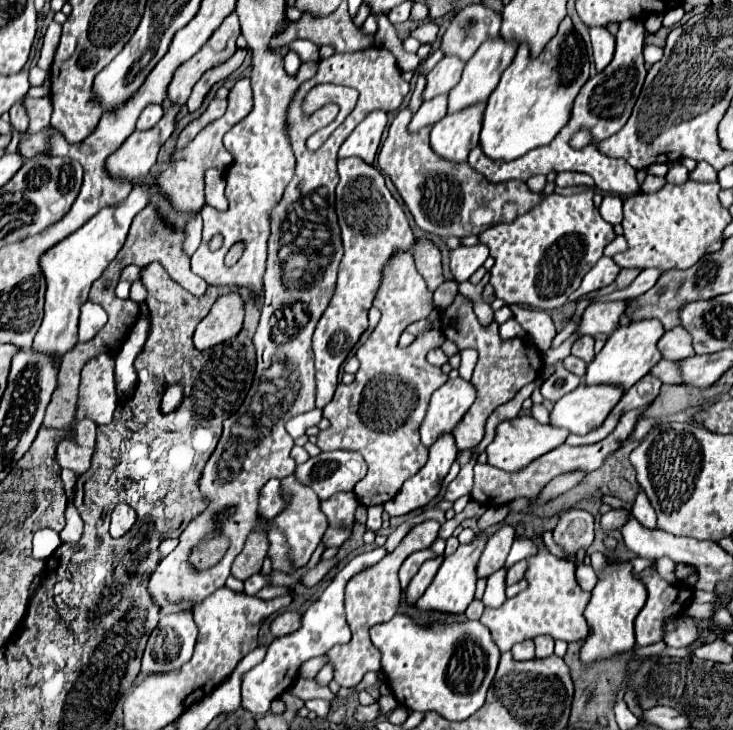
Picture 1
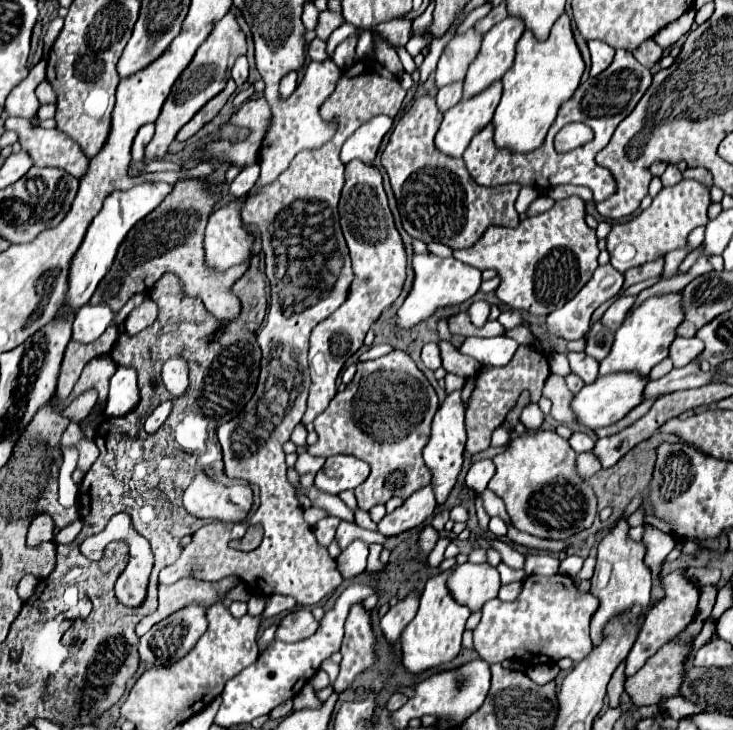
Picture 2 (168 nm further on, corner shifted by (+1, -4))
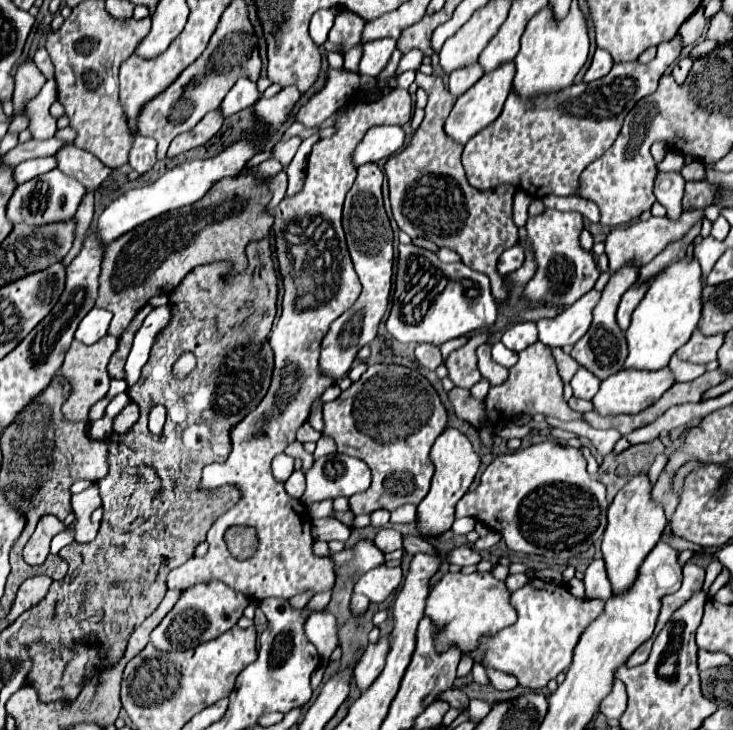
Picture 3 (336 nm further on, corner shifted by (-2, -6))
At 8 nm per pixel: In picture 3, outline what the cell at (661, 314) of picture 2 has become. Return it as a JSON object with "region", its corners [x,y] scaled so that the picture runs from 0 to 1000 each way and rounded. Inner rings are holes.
{"region":[[[950,355],[925,358],[917,366],[909,366],[895,385],[881,399],[879,410],[862,429],[859,448],[854,451],[857,489],[851,503],[868,505],[903,505],[911,500],[922,478],[928,478],[941,459],[950,453],[955,440],[955,401],[958,401],[955,363]]]}

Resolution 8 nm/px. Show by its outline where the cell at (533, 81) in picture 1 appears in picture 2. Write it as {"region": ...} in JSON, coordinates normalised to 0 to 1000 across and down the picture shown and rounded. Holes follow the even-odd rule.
{"region":[[[768,18],[754,34],[752,48],[744,56],[733,56],[724,42],[716,42],[705,59],[705,75],[697,95],[686,103],[686,133],[675,152],[675,196],[683,204],[697,204],[700,210],[719,210],[733,204],[757,158],[782,125],[790,119],[790,108],[798,97],[793,70],[784,59],[779,42],[779,26]]]}

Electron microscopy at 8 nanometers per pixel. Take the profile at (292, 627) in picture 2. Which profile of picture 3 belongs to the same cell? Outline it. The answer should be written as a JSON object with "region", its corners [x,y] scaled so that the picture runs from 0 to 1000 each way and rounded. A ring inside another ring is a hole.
{"region":[[[445,837],[428,840],[415,853],[415,870],[434,886],[435,897],[441,904],[449,903],[461,884],[458,847]]]}

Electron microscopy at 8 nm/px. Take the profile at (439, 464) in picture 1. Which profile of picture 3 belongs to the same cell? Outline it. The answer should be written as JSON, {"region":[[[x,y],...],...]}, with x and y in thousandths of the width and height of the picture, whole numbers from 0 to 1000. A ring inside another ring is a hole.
{"region":[[[521,722],[516,733],[510,736],[510,744],[516,747],[518,755],[538,755],[548,752],[548,730],[535,725],[535,722]]]}

